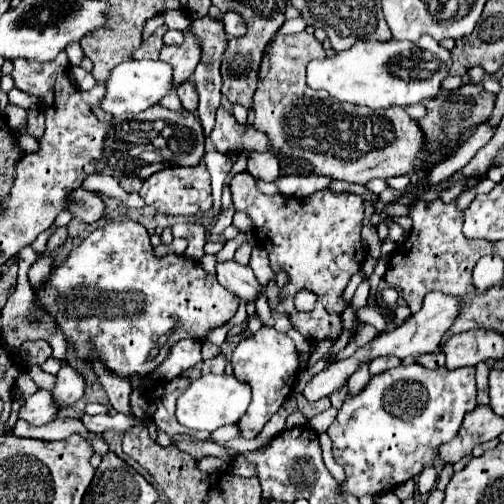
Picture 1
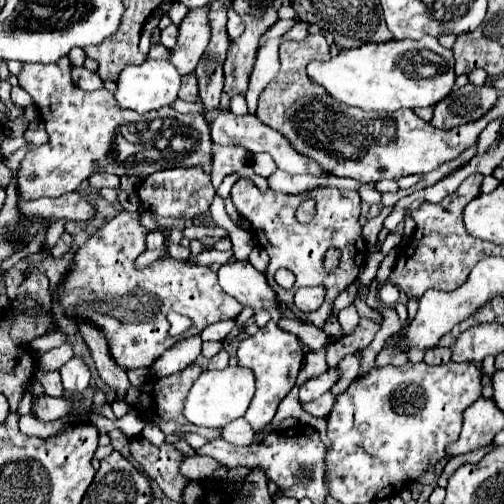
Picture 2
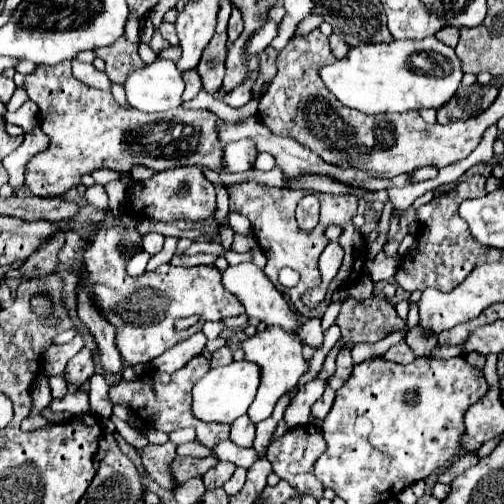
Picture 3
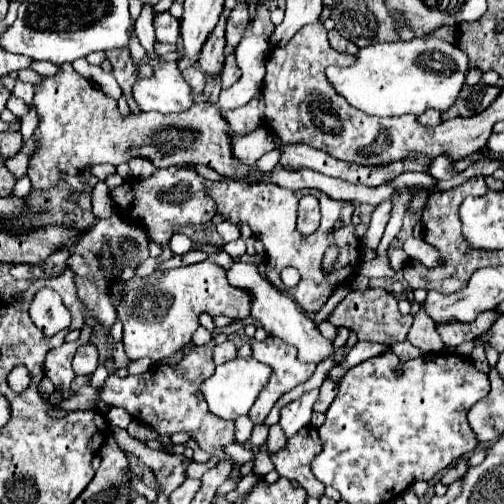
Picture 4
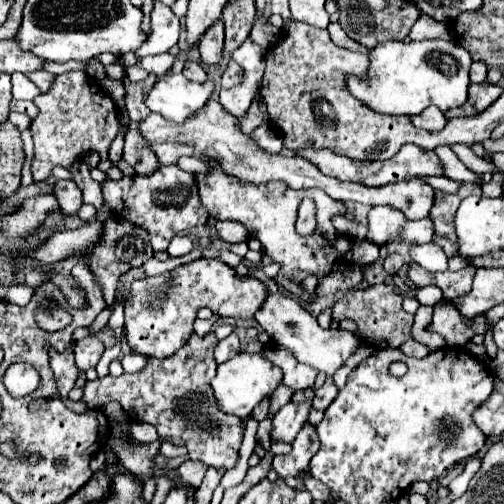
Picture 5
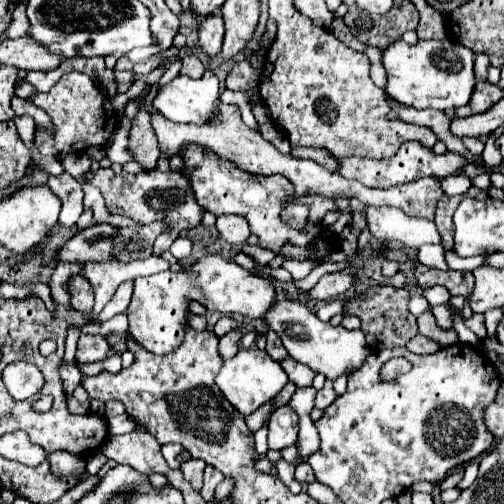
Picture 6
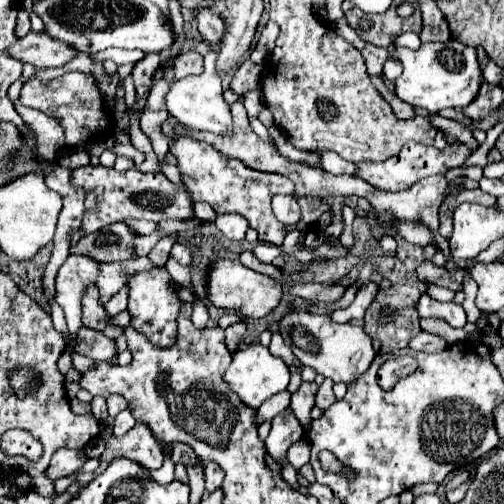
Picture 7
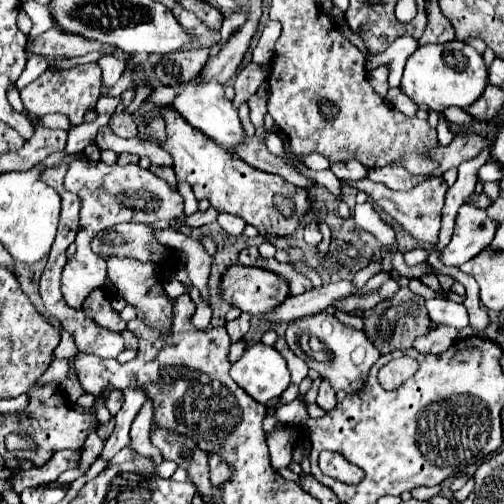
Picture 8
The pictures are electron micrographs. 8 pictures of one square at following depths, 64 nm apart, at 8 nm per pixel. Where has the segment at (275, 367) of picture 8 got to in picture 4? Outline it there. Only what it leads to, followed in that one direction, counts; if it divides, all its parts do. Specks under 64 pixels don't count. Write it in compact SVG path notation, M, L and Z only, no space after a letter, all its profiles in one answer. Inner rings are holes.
M252 356L250 358L234 358L232 362L216 366L214 374L210 378L206 378L200 384L198 390L204 396L204 400L208 404L208 410L214 416L220 416L222 420L236 420L238 416L248 414L248 410L256 402L260 390L266 386L266 382L270 378L270 372L272 370L266 364L254 360Z

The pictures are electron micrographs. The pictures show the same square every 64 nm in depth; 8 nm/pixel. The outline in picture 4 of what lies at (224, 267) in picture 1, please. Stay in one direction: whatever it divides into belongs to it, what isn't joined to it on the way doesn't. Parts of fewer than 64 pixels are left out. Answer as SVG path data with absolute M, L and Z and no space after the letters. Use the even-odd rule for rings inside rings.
M238 262L238 264L232 264L228 270L226 270L226 278L228 278L228 284L232 284L234 288L240 288L240 290L246 290L252 300L250 300L250 316L254 320L258 320L268 334L274 334L274 336L280 336L284 342L292 344L298 348L298 358L302 362L312 362L312 364L320 364L328 354L332 354L332 342L328 342L320 330L314 326L314 322L302 312L302 308L284 292L276 290L258 270L254 264L244 264L244 262Z

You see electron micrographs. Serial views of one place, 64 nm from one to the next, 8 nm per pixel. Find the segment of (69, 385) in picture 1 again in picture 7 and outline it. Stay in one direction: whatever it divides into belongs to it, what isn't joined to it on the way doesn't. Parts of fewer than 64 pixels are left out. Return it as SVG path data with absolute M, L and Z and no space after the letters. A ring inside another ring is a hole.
M82 326L82 330L78 332L78 344L76 344L76 352L82 356L88 356L96 362L102 360L110 360L116 354L114 342L110 338L106 338L102 332L98 330L90 330L86 326Z

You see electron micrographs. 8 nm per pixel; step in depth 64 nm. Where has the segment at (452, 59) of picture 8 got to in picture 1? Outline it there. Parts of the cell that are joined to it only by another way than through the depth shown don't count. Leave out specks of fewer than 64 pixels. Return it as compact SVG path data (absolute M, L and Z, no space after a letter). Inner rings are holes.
M424 34L420 40L388 40L388 42L368 42L360 40L344 52L336 52L330 58L316 58L308 62L306 84L314 90L326 90L338 102L350 102L368 108L390 108L420 104L424 100L436 98L442 78L446 78L452 66L450 52L442 48L432 36ZM394 72L404 72L402 78Z

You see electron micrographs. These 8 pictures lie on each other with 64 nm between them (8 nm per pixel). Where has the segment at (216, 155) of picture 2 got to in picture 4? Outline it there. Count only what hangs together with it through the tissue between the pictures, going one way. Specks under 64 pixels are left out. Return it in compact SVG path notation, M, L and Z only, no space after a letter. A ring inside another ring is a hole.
M260 126L256 132L240 136L232 142L232 154L244 166L252 166L264 152L272 150L272 132L266 126Z

